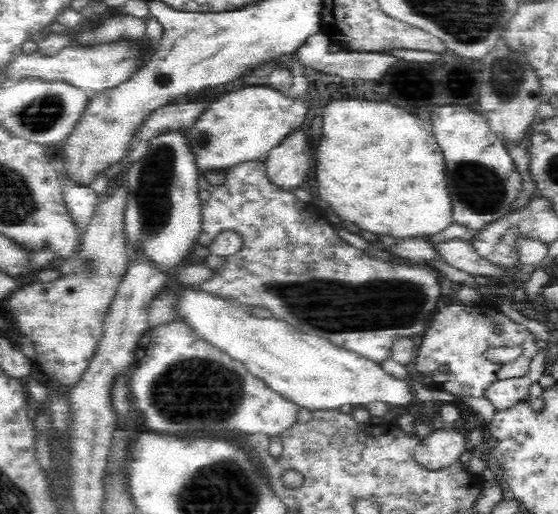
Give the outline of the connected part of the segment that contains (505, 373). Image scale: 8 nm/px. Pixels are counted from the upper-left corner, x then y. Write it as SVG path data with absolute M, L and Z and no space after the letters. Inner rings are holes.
M452 301L442 304L433 316L431 326L420 344L415 365L425 374L432 374L435 387L462 398L480 399L486 397L487 389L493 383L526 377L540 349L536 337L524 325L508 319L501 311L480 311L479 307L470 311L470 306L462 307L462 304ZM496 347L519 347L522 354L513 361L494 363L484 353Z

